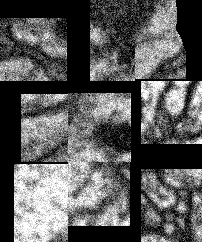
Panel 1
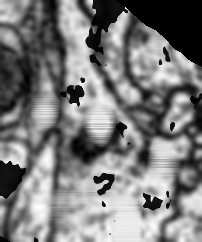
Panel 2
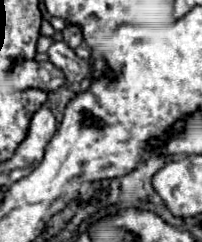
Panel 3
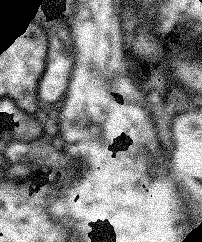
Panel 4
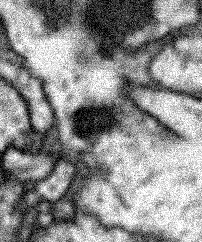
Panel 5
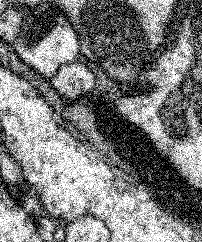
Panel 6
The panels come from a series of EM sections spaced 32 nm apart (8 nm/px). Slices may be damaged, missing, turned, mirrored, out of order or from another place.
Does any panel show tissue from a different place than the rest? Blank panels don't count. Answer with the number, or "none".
6

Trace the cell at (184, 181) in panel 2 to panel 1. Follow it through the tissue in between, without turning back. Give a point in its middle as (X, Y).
(152, 217)

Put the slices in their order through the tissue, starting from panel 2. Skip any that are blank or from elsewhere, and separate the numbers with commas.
2, 5, 1, 3, 4

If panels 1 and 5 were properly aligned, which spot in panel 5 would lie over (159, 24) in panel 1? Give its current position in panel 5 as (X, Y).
(34, 21)

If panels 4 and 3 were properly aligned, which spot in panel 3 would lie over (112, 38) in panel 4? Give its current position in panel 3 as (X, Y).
(56, 203)

